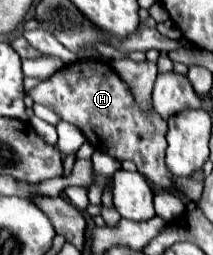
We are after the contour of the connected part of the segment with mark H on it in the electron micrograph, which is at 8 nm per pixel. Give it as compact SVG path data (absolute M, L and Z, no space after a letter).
M91 58L65 64L57 70L57 74L39 82L27 94L37 104L51 108L61 120L77 126L91 146L95 136L95 150L101 150L119 162L135 162L137 170L157 188L181 194L171 174L165 172L165 120L157 118L157 110L153 110L153 106L143 110L129 84L109 64Z

